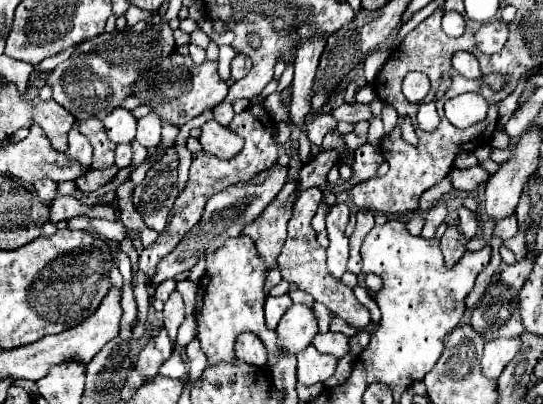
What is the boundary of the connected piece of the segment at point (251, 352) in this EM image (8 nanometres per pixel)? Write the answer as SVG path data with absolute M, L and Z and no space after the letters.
M245 332L237 338L235 354L237 354L237 358L245 360L247 364L253 364L253 366L259 366L259 368L265 366L265 362L267 362L265 344L259 340L259 336L255 336L251 332Z

